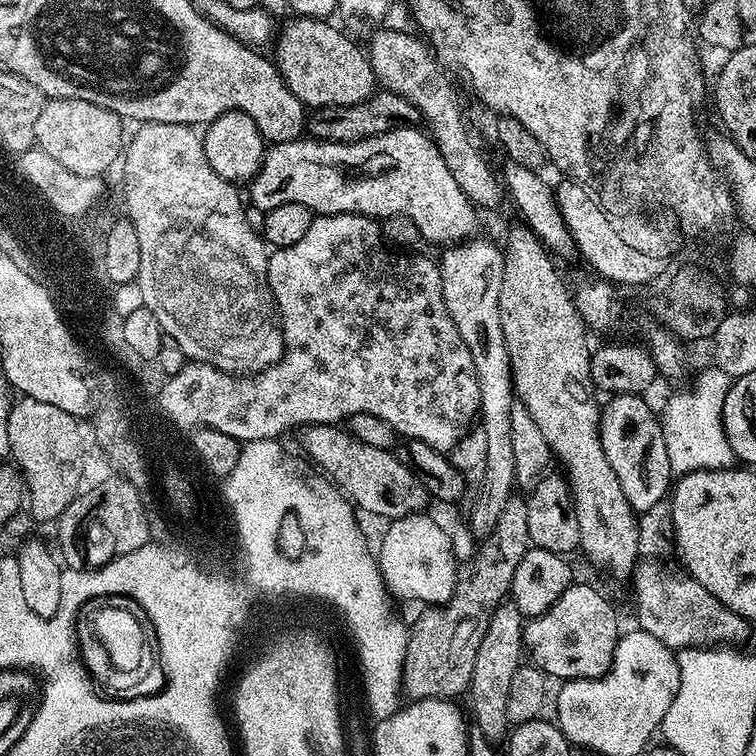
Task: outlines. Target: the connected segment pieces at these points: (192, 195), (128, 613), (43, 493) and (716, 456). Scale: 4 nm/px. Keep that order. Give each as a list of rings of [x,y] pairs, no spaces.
[[[141,123],[136,132],[136,137],[131,137],[130,143],[123,149],[122,153],[122,165],[124,164],[124,198],[128,202],[128,211],[126,211],[126,216],[129,220],[132,221],[134,230],[138,234],[138,245],[139,253],[141,254],[141,261],[138,265],[138,272],[136,274],[135,282],[137,284],[137,289],[142,290],[142,302],[143,307],[149,308],[150,311],[154,314],[154,318],[158,318],[160,323],[160,329],[164,332],[166,336],[174,338],[174,342],[178,342],[178,346],[182,346],[185,357],[189,361],[195,362],[197,364],[209,364],[214,366],[218,370],[223,372],[231,372],[233,374],[259,374],[264,371],[265,368],[271,368],[279,362],[284,356],[284,330],[280,327],[280,317],[276,310],[276,301],[272,299],[272,291],[268,285],[268,258],[270,255],[269,249],[266,247],[265,241],[262,239],[261,233],[256,232],[252,229],[252,224],[248,221],[248,216],[244,213],[244,204],[245,201],[242,199],[240,201],[240,196],[238,193],[237,185],[229,184],[227,180],[224,180],[218,174],[214,174],[214,170],[210,166],[210,162],[206,162],[206,154],[204,153],[204,142],[201,136],[201,133],[197,131],[195,127],[189,125],[164,125],[164,124],[155,124],[155,123]]]
[[[102,596],[91,601],[81,615],[76,618],[76,638],[78,655],[84,661],[88,675],[95,683],[102,685],[104,694],[110,690],[114,696],[140,698],[136,688],[158,690],[156,676],[164,672],[154,672],[160,662],[154,662],[158,655],[156,631],[148,621],[148,612],[142,606],[131,602],[121,602],[114,596]]]
[[[20,398],[13,403],[8,419],[7,447],[12,447],[15,467],[19,468],[26,485],[26,508],[32,511],[36,520],[59,521],[60,515],[70,506],[70,502],[81,491],[80,479],[84,476],[86,457],[80,453],[80,445],[86,441],[85,433],[80,432],[81,421],[77,417],[66,414],[66,410],[58,410],[58,406],[50,406],[46,402]]]
[[[708,366],[697,374],[689,392],[669,398],[664,416],[662,412],[662,427],[673,473],[733,467],[732,447],[724,433],[724,403],[729,387],[730,377],[722,369]]]

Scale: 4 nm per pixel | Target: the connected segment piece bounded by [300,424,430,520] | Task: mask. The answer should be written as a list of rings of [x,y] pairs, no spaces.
[[[309,424],[301,432],[304,432],[301,434],[300,440],[304,443],[305,454],[318,467],[325,468],[329,472],[327,475],[330,477],[331,483],[343,492],[357,509],[362,508],[374,516],[386,518],[385,520],[415,515],[425,509],[423,507],[430,500],[429,492],[426,491],[424,484],[417,476],[389,449],[367,446],[366,443],[358,442],[343,427],[331,424]]]

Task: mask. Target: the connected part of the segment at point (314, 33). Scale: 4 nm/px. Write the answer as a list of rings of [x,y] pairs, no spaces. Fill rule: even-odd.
[[[297,15],[284,29],[282,27],[279,29],[274,40],[274,45],[276,44],[274,63],[285,86],[289,88],[290,94],[296,95],[303,105],[312,110],[361,104],[375,93],[377,87],[376,76],[373,74],[372,64],[368,61],[365,49],[359,48],[346,33],[339,32],[330,23],[332,22],[327,19],[312,19]]]

